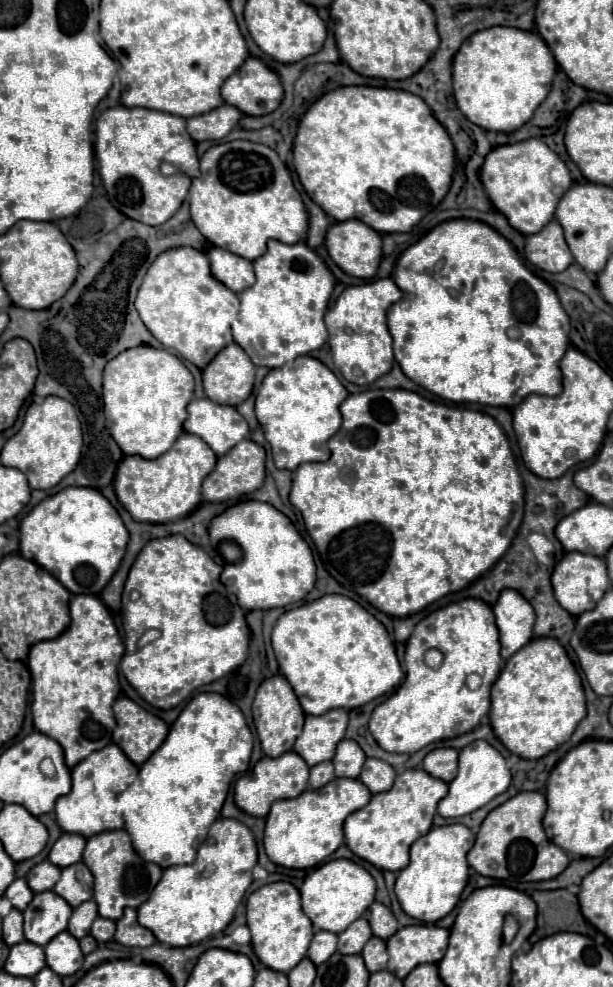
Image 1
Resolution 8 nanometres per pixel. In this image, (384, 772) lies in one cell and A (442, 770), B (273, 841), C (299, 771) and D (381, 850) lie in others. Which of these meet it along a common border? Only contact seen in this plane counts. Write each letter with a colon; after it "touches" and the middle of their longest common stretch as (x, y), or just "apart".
A: apart
B: touches (366, 786)
C: apart
D: touches (389, 788)

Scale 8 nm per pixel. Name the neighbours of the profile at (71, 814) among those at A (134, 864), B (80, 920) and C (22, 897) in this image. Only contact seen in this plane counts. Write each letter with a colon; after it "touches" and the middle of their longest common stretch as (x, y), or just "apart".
A: touches (104, 831)
B: apart
C: apart

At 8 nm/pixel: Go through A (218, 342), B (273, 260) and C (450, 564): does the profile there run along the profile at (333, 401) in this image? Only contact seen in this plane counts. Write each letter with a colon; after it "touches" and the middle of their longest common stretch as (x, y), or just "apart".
A: apart
B: touches (290, 362)
C: touches (329, 439)

